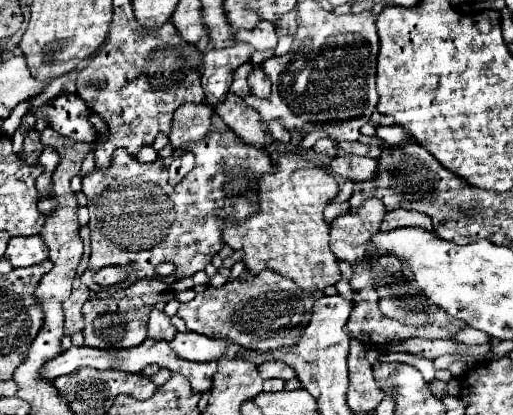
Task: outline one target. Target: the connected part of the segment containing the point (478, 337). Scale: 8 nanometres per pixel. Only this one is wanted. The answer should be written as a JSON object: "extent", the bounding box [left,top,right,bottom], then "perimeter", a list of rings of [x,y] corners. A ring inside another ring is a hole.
{"extent":[453,327,491,345],"perimeter":[[[465,327],[465,329],[461,329],[453,339],[459,341],[459,343],[467,343],[467,345],[481,345],[481,343],[487,343],[491,337],[489,337],[489,335],[483,335],[483,331]]]}

